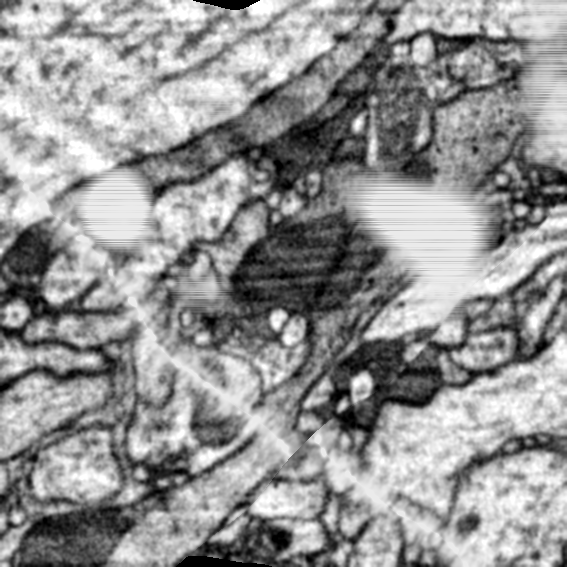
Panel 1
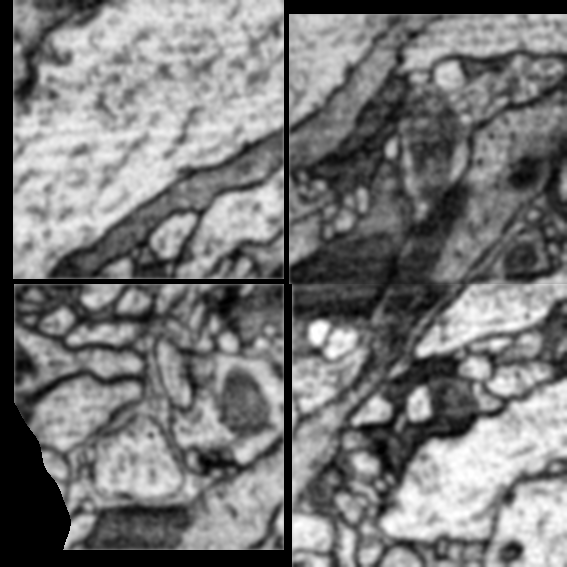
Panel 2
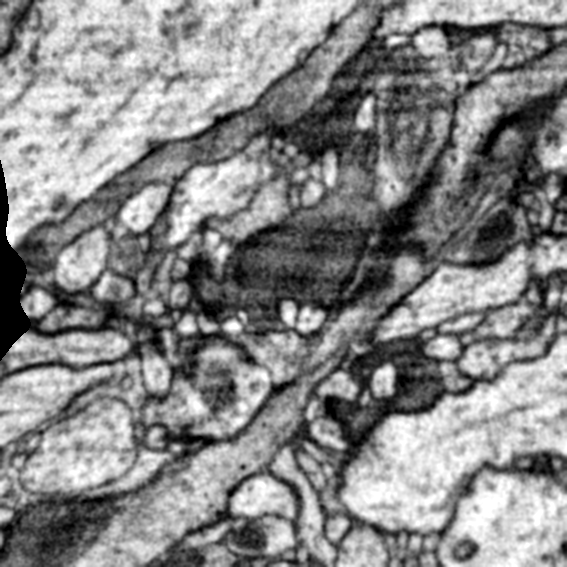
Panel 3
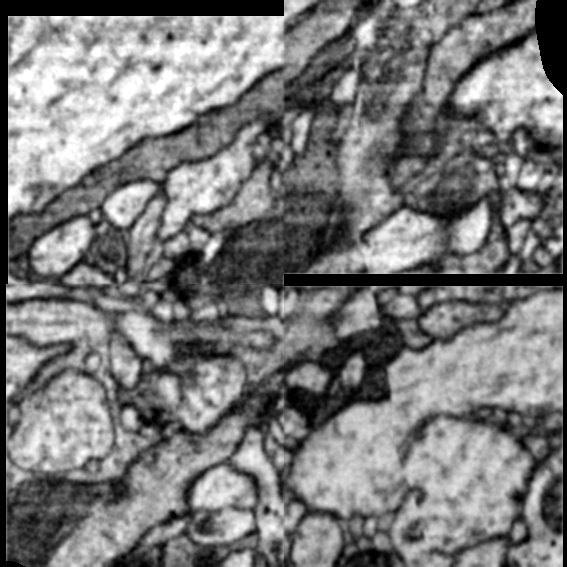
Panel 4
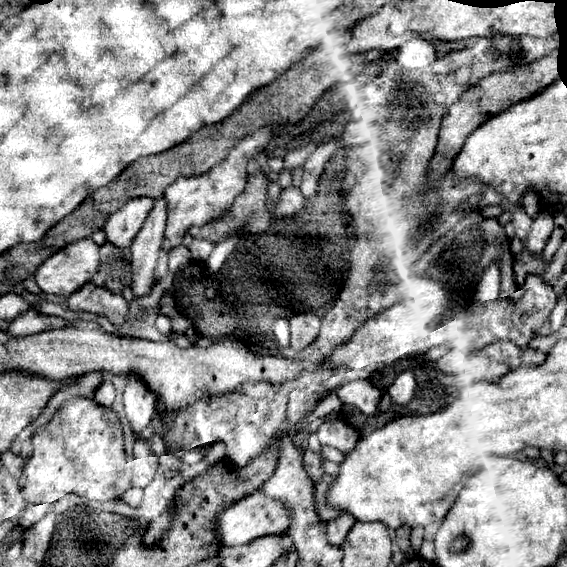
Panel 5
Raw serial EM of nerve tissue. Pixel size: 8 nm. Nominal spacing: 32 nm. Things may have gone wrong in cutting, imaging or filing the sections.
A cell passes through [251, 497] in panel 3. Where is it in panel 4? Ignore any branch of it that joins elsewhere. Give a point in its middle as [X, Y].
[219, 487]

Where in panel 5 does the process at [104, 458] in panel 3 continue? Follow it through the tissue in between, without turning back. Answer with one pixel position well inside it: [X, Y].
[82, 454]

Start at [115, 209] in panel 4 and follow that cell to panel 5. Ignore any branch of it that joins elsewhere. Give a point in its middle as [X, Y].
[121, 227]

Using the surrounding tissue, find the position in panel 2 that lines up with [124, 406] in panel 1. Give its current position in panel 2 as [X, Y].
[159, 402]

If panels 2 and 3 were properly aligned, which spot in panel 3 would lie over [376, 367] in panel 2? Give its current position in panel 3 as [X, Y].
[342, 346]

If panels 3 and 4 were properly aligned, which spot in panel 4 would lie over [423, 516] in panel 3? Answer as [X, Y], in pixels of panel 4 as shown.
[378, 497]

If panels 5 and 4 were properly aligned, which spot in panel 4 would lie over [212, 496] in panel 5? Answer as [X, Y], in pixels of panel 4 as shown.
[174, 464]

